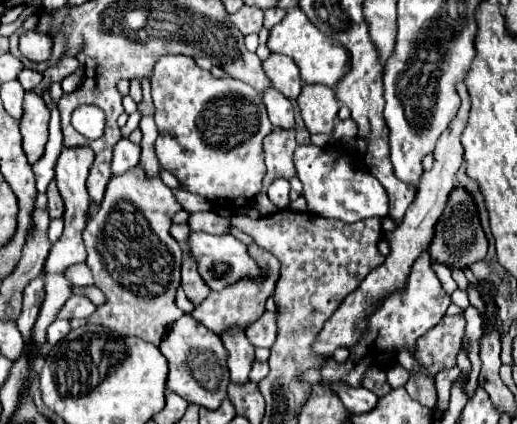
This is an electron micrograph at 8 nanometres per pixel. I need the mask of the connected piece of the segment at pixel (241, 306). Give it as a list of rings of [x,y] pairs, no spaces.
[[[250,243],[248,245],[248,253],[250,257],[258,263],[260,267],[260,275],[256,279],[252,277],[246,277],[246,279],[240,279],[238,283],[222,289],[222,291],[212,291],[204,303],[200,303],[198,307],[194,307],[194,311],[190,313],[196,321],[200,321],[202,325],[206,325],[208,329],[212,329],[214,333],[222,333],[224,329],[232,327],[232,325],[238,325],[238,327],[248,327],[264,309],[264,301],[272,295],[274,287],[276,287],[276,281],[280,277],[280,263],[278,259],[268,253],[266,249],[258,247],[256,243]]]

